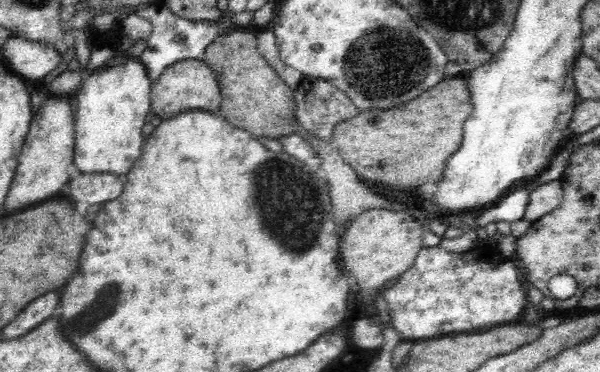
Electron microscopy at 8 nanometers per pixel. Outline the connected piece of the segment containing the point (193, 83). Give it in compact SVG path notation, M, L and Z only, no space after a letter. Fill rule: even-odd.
M187 59L167 67L151 85L151 111L162 120L174 118L188 110L204 110L212 114L219 111L221 103L220 86L216 74L204 60Z

